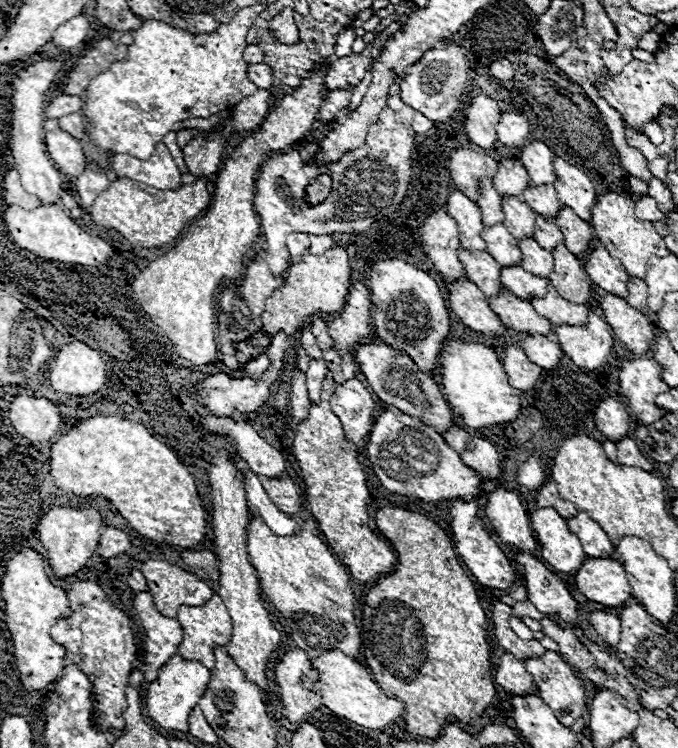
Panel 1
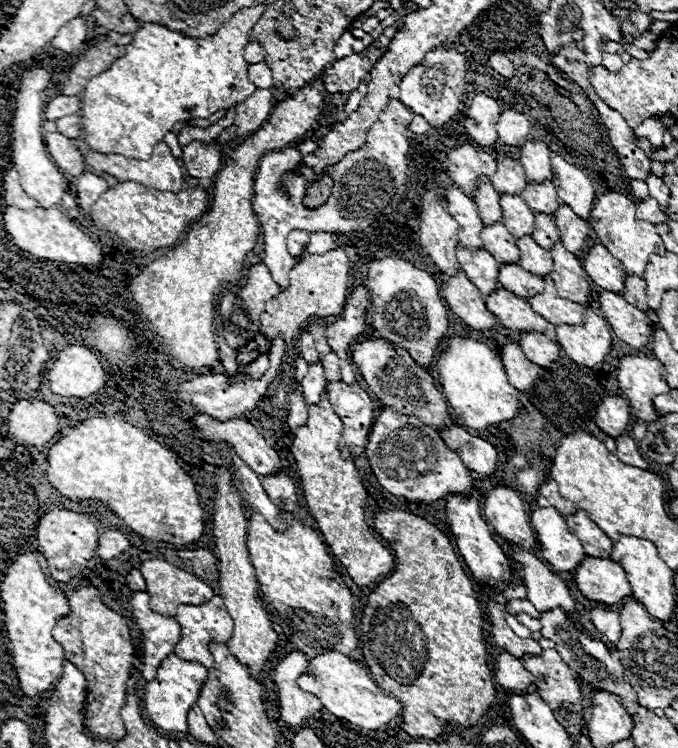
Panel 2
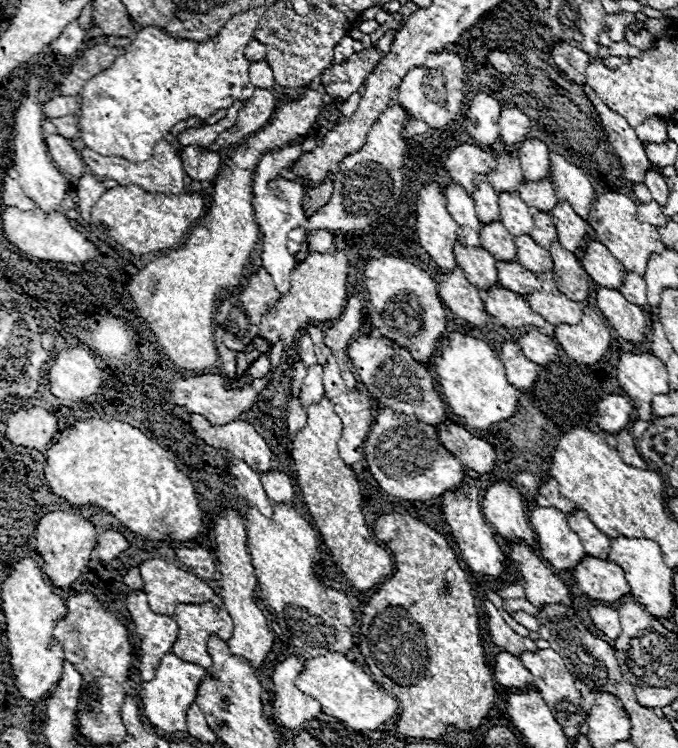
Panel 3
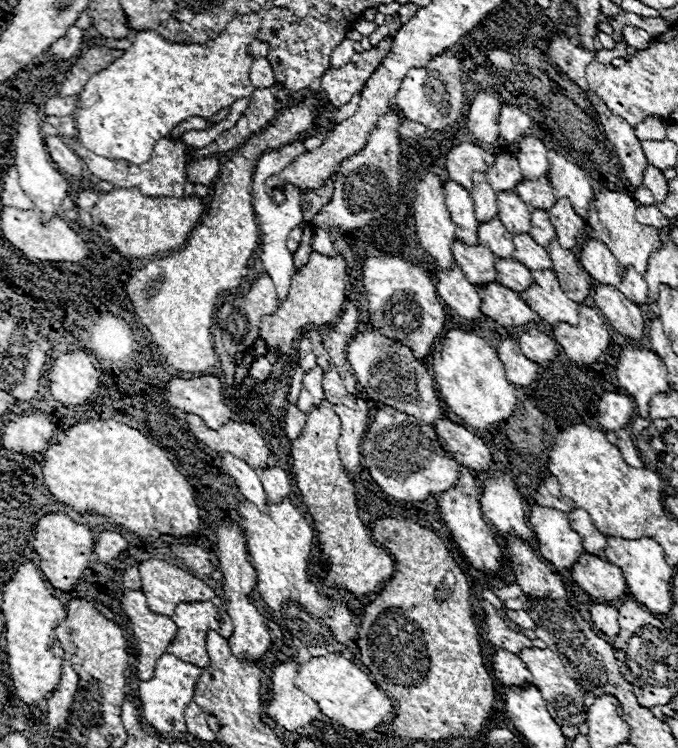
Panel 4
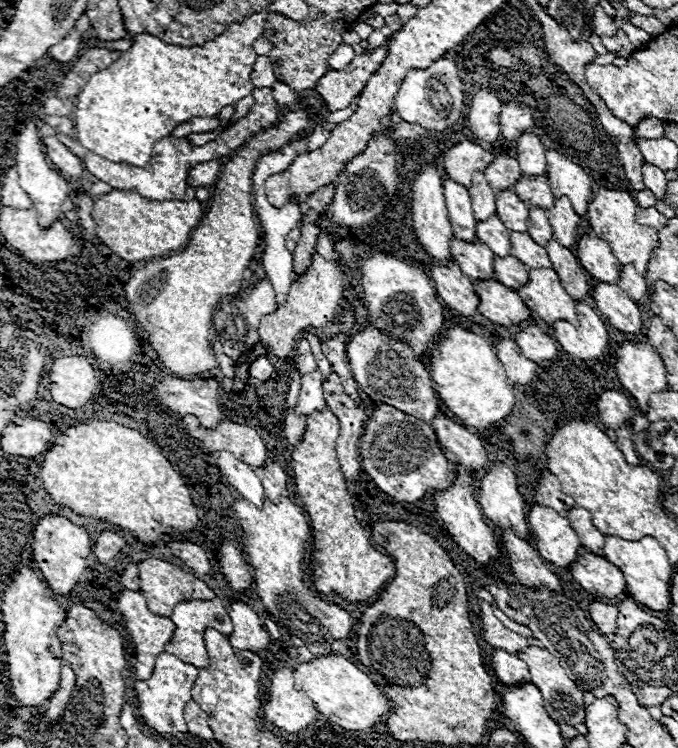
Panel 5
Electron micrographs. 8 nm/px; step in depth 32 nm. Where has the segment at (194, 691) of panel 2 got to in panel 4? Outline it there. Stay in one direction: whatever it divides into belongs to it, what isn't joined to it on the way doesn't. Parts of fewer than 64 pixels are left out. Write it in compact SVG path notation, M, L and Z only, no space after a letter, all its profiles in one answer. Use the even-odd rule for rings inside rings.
M162 654L156 660L154 676L150 680L140 680L138 682L138 700L140 700L140 714L144 720L156 728L158 732L186 732L186 722L184 722L184 710L186 704L194 696L194 684L200 676L202 668L182 662L174 654Z

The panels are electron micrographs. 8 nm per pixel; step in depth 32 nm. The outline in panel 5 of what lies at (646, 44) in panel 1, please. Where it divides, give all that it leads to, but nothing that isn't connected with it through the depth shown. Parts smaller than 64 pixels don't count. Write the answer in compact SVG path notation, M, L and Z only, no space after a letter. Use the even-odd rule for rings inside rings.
M624 22L622 28L624 28L624 32L630 36L630 42L632 42L636 48L644 48L644 46L650 42L650 36L648 36L644 30L632 26L630 22Z

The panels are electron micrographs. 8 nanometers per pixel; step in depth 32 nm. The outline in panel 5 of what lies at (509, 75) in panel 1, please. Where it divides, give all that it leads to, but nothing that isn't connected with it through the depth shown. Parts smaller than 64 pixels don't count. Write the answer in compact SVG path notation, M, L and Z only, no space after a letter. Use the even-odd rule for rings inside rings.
M496 46L496 48L490 50L490 60L494 64L498 64L498 66L504 66L504 68L512 66L512 54L506 48L502 48L502 46Z

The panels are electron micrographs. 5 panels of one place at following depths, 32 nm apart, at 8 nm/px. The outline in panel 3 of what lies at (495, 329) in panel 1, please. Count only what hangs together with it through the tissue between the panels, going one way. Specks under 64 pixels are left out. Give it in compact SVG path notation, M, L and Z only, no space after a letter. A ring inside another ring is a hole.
M456 268L454 272L438 274L438 294L454 314L464 318L472 326L484 326L492 320L484 312L484 302L478 288L466 280L460 268Z

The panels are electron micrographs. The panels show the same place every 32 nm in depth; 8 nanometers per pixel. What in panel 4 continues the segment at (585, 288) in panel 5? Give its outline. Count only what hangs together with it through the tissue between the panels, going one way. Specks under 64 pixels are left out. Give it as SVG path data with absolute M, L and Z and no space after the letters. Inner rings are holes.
M552 240L546 250L550 254L550 260L554 264L552 268L564 292L570 296L570 300L582 302L590 292L590 282L592 282L590 274L584 272L580 260L568 248L562 248L556 240Z

